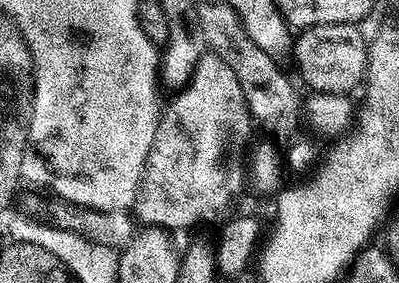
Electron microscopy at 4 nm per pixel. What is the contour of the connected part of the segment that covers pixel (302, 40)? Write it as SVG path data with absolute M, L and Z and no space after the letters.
M321 24L309 26L294 39L295 66L305 85L315 94L350 95L361 86L367 73L367 46L358 25Z

